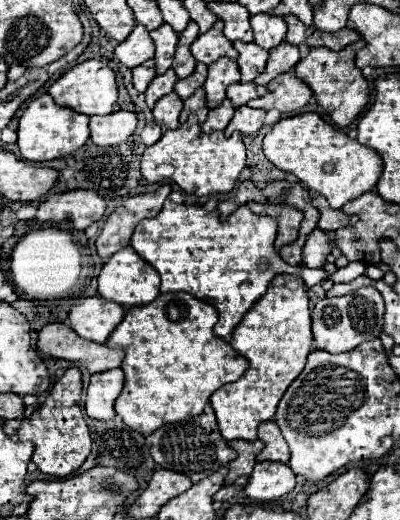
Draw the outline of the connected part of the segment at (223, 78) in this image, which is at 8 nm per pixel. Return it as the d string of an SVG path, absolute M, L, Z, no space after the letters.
M219 58L217 62L209 64L209 76L203 84L207 92L207 106L217 108L225 100L227 86L239 82L239 66L231 58Z

